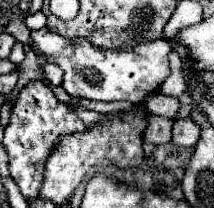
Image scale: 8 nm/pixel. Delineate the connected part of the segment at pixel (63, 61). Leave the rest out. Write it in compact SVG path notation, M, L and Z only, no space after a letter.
M42 28L32 32L32 50L42 54L48 62L58 64L64 70L64 90L72 96L86 100L126 100L126 102L142 102L146 96L158 90L158 86L170 76L168 52L172 50L172 42L154 40L136 44L132 50L102 50L86 40L64 40L62 36Z

